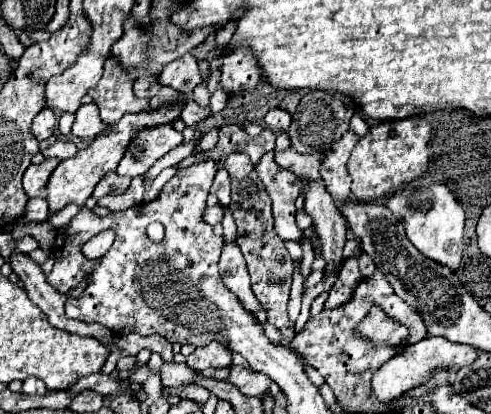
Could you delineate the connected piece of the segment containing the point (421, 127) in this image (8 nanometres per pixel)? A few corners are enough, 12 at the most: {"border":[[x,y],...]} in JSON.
{"border":[[424,117],[380,121],[348,171],[358,201],[382,203],[430,161]]}

